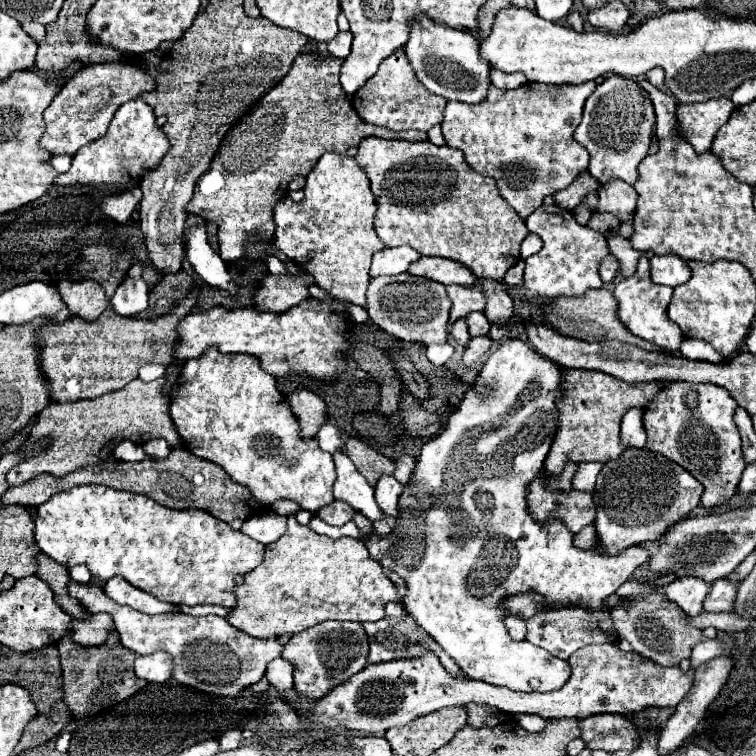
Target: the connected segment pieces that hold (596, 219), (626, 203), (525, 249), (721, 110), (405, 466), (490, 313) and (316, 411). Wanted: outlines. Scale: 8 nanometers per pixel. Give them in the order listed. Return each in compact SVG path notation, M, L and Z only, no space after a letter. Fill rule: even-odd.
M596 212L592 214L592 218L590 218L590 222L586 226L592 228L592 230L596 230L596 232L602 232L602 234L618 228L618 224L616 224L616 220L612 220L612 216L600 216Z
M612 180L598 188L598 206L596 212L614 214L620 224L628 222L636 210L636 190L624 180Z
M530 234L528 238L522 240L522 258L528 258L528 256L536 254L540 248L542 248L542 240L538 236Z
M712 98L706 102L678 104L676 128L680 136L696 148L696 152L706 152L718 132L718 128L732 114L734 104L730 98Z
M402 454L402 456L396 460L396 470L394 470L396 480L402 482L402 484L406 484L406 482L410 480L412 468L414 468L414 458L408 456L408 454Z
M480 280L480 282L488 296L488 304L484 308L488 322L504 326L512 316L512 298L502 290L500 282L496 280Z
M298 388L288 396L288 402L302 426L304 438L314 438L326 422L326 402L308 388Z

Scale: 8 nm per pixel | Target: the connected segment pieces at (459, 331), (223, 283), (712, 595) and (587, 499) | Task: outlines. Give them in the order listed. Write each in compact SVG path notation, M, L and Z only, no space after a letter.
M460 318L456 320L452 326L450 326L450 336L456 340L456 344L460 346L466 346L468 340L470 340L470 334L468 334L468 326L466 326L466 320Z
M196 224L186 236L186 260L192 264L192 268L198 272L198 276L210 284L224 288L228 292L236 292L232 278L226 272L226 266L222 258L210 248L206 224Z
M722 578L714 582L704 600L704 610L706 612L732 612L736 592L738 592L738 580Z
M536 480L532 486L528 486L528 508L532 518L538 522L560 518L574 534L596 518L592 494L580 490L572 490L570 494L550 492L544 488L542 480Z

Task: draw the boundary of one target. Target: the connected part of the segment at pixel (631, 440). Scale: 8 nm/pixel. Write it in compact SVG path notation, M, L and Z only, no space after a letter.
M634 408L628 410L622 418L622 440L628 446L636 446L642 448L646 442L646 432L644 432L644 424L642 424L642 410Z

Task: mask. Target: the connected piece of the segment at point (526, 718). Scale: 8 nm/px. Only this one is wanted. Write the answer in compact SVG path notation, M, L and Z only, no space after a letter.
M518 714L516 720L524 726L524 730L528 732L538 732L540 728L544 728L544 718L538 718L534 714Z

